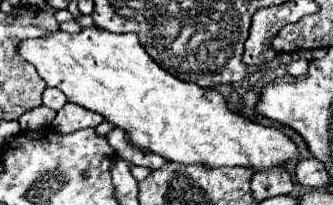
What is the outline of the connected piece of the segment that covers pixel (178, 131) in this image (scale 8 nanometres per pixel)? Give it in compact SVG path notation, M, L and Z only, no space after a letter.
M99 27L83 29L77 35L57 31L47 39L27 39L21 43L19 53L35 65L39 75L49 87L57 87L67 95L69 103L75 103L87 111L99 113L105 121L123 129L129 141L141 149L161 155L167 161L177 163L203 163L207 167L253 167L255 171L267 171L273 165L287 163L295 157L297 145L279 129L263 127L247 117L231 111L221 93L213 89L201 89L197 83L179 81L165 69L161 69L141 47L137 35L131 33L107 33Z

